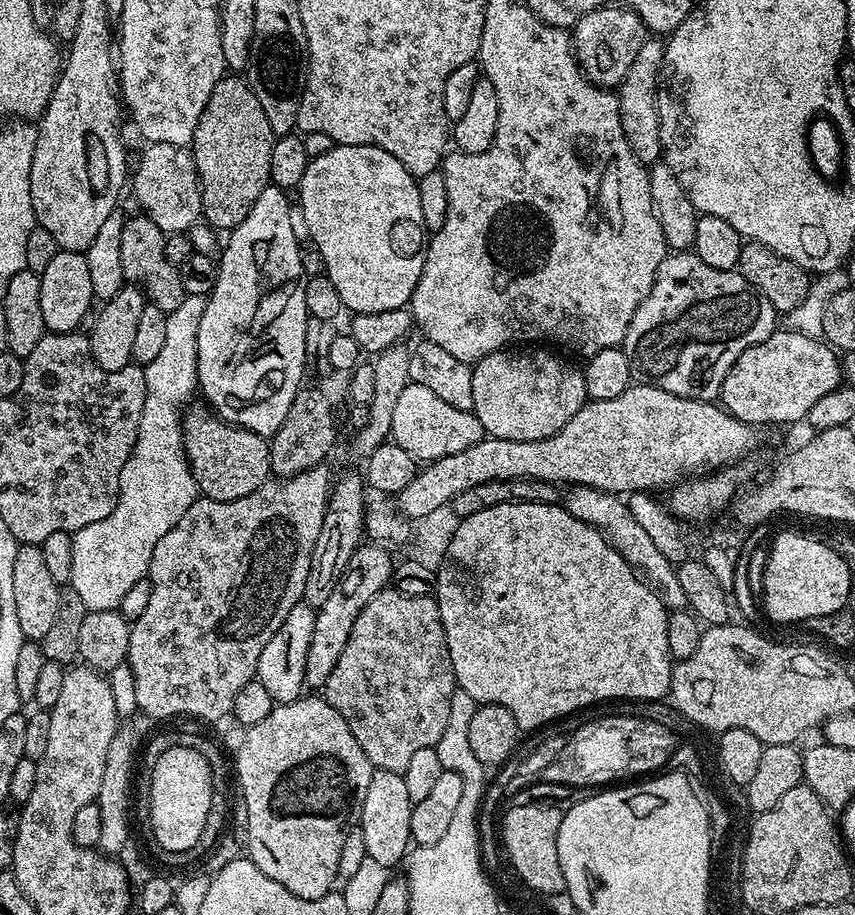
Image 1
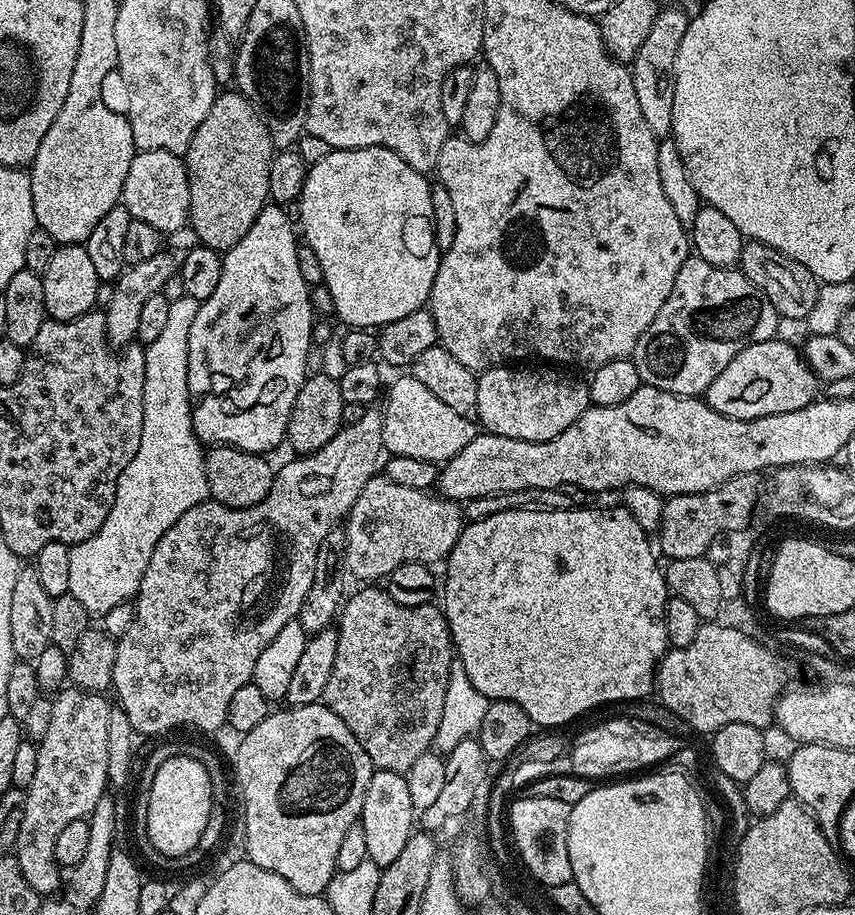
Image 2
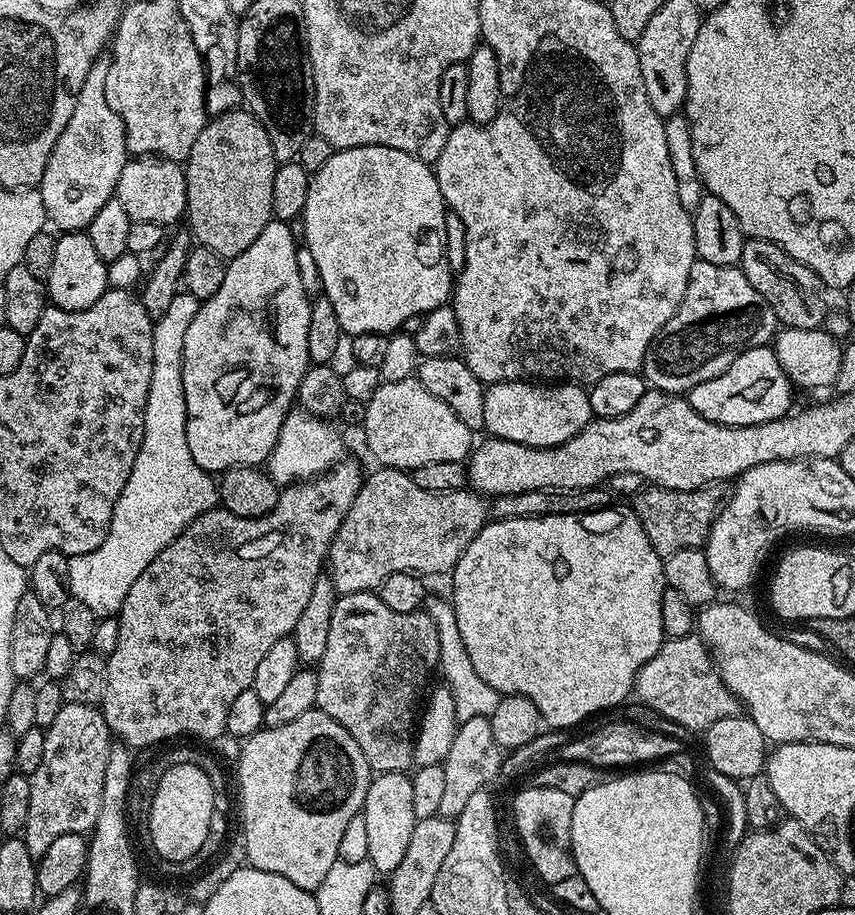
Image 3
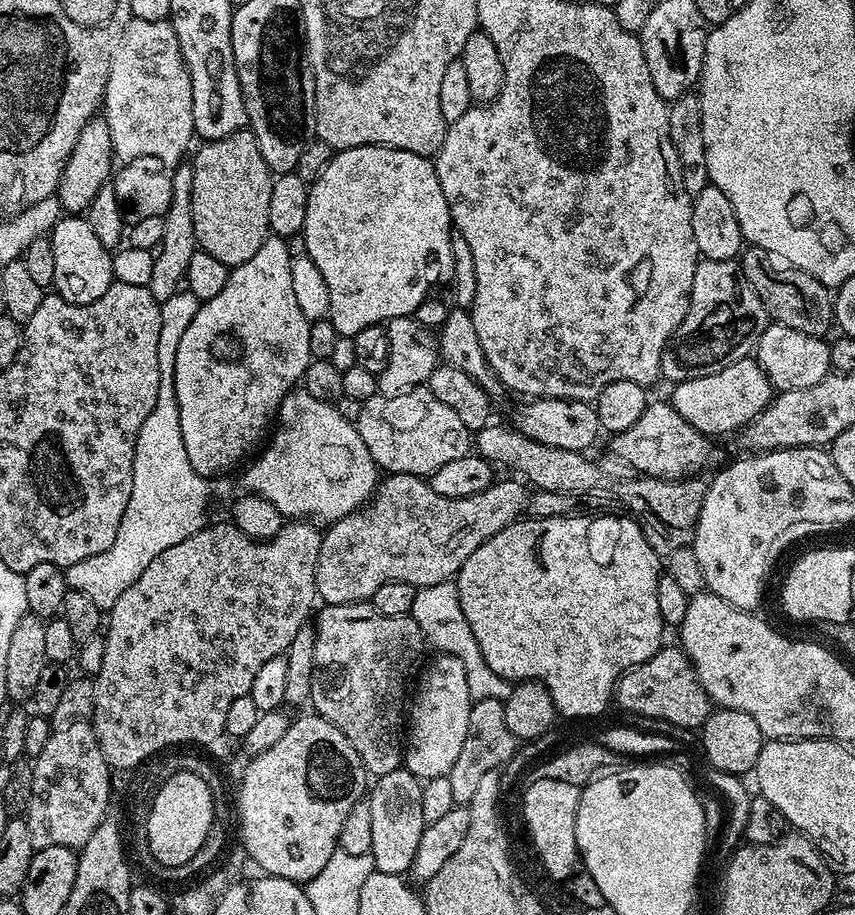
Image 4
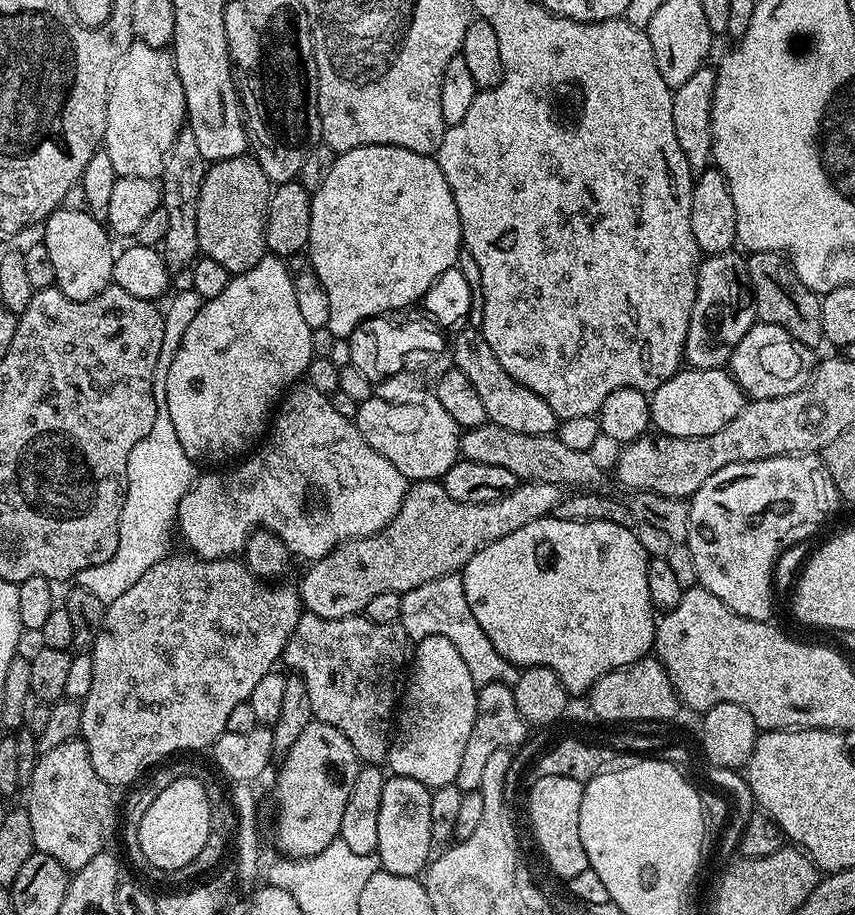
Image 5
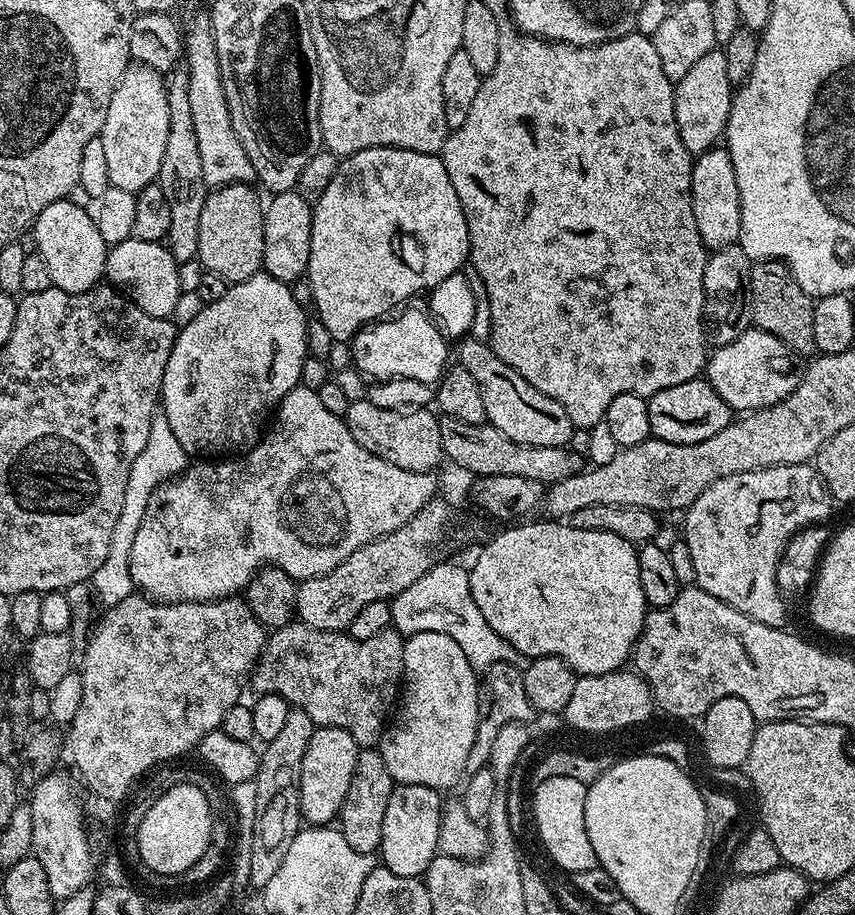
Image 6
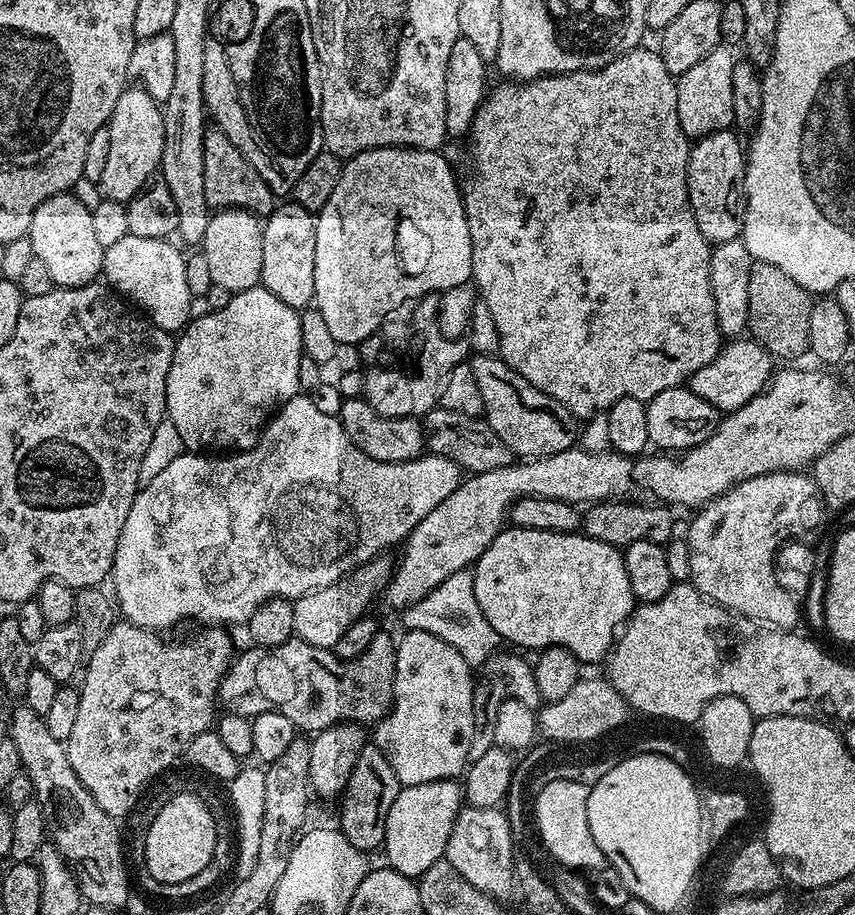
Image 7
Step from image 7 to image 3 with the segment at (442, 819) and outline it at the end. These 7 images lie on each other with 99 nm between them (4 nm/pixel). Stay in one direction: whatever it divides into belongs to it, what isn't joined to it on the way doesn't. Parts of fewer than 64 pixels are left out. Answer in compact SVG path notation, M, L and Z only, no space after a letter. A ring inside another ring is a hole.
M381 772L373 775L366 790L362 815L366 818L368 831L368 861L373 864L377 873L391 874L398 862L402 862L406 846L410 843L410 834L414 834L417 822L411 775L403 772Z

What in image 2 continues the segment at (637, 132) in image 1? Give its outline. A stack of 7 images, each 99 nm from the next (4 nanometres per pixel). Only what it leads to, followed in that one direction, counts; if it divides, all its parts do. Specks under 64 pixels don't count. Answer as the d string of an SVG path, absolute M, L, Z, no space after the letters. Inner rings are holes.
M661 7L654 18L654 26L650 26L650 34L646 34L646 42L642 42L638 54L630 62L638 106L642 106L642 118L646 118L646 126L650 126L658 138L667 137L672 130L674 58L678 58L678 45L686 35L689 19L689 13L684 13L680 8Z

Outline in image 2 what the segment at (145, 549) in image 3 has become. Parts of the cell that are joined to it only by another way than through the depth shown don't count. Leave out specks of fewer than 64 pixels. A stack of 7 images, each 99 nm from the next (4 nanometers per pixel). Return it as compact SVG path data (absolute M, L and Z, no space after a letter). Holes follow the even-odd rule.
M185 295L177 300L173 300L164 329L160 331L158 338L154 338L154 342L150 342L144 348L144 357L146 358L146 386L144 387L144 405L142 406L142 442L138 442L138 454L134 454L134 458L126 466L126 470L122 470L122 474L118 478L114 506L110 510L106 522L102 522L100 529L90 538L86 538L82 542L78 542L70 547L70 590L68 591L68 595L78 598L78 602L82 602L82 606L86 606L86 610L90 614L96 614L96 612L97 614L103 614L114 610L114 606L129 603L140 588L142 574L146 574L146 566L150 566L150 554L154 554L154 546L158 542L158 538L162 538L162 534L166 534L166 530L170 530L170 526L174 526L174 522L178 522L178 518L182 518L182 514L186 514L186 510L190 510L194 506L198 506L203 500L209 499L208 475L206 474L206 466L204 465L206 452L199 438L196 437L196 431L192 428L192 399L190 398L190 386L188 385L190 326L194 326L194 317L198 314L200 306L201 301Z

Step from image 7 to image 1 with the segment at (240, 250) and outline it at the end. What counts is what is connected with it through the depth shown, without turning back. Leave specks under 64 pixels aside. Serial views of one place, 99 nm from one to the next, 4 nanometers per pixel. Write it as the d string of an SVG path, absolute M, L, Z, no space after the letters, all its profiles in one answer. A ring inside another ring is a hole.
M226 74L211 91L210 99L192 135L190 151L200 179L202 216L216 228L231 230L250 214L258 194L270 184L270 150L275 136L265 110L247 81Z

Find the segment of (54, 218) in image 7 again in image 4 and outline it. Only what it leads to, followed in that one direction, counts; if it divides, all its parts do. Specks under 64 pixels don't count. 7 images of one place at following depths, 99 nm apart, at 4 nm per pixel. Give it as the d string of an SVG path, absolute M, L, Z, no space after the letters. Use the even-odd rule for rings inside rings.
M64 214L52 227L50 239L54 246L55 295L71 304L89 304L94 298L102 298L114 282L112 274L113 253L102 242L98 242L90 222L80 214Z

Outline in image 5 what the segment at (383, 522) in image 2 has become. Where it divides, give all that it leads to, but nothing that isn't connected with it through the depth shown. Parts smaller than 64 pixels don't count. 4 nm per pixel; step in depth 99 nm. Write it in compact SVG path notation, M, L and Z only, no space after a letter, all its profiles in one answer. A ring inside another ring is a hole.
M440 480L415 481L409 487L398 514L381 532L375 532L361 540L347 540L321 560L313 560L307 565L308 573L301 578L300 584L298 583L303 611L313 612L318 618L359 616L370 598L375 598L377 594L403 594L414 590L414 586L434 582L434 578L459 573L464 565L470 562L470 558L474 558L478 550L490 546L490 542L498 542L498 538L506 538L506 534L514 534L514 530L522 530L522 526L538 518L553 515L565 495L565 489L561 485L529 480L517 483L514 491L501 500L489 504L467 504L454 502L454 498L446 494Z

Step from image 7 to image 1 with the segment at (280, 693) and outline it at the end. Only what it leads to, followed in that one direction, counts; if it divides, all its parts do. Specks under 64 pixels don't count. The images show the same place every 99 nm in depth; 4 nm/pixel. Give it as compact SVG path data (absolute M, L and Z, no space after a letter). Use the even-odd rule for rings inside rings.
M389 586L370 598L362 614L358 614L354 630L350 630L350 638L346 638L342 658L338 658L338 666L334 666L330 678L326 678L322 699L342 714L346 726L350 726L350 734L358 738L358 746L362 746L362 754L366 754L373 769L402 774L416 751L435 748L438 738L442 738L442 730L446 730L450 718L450 698L457 690L435 595L411 596Z

